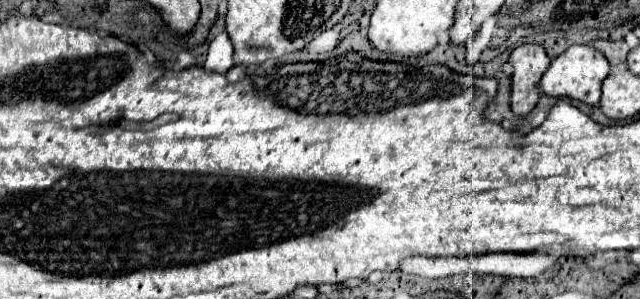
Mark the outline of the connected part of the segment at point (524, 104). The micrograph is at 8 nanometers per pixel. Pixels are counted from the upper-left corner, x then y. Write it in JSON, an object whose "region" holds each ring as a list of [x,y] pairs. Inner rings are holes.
{"region":[[[525,43],[511,51],[509,63],[513,67],[511,109],[517,115],[527,115],[539,101],[539,81],[547,71],[551,59],[543,45]]]}

